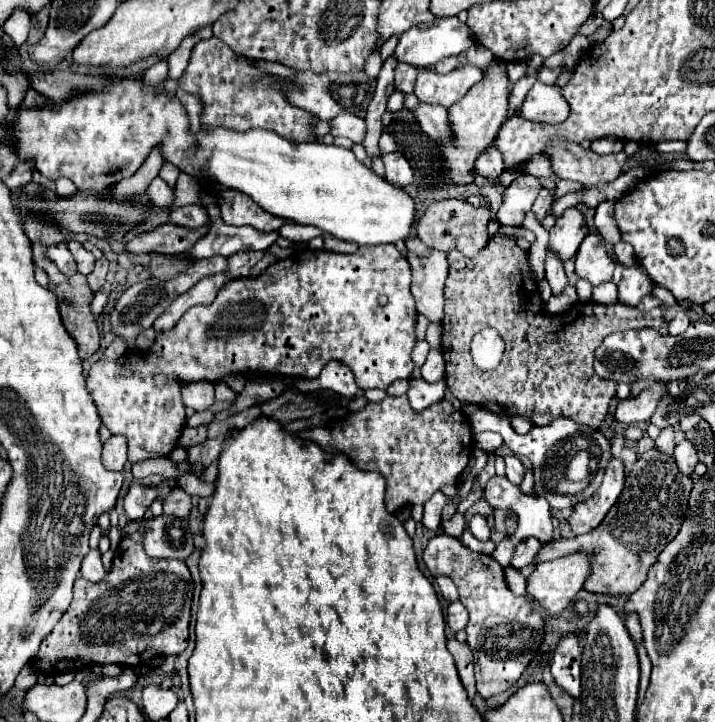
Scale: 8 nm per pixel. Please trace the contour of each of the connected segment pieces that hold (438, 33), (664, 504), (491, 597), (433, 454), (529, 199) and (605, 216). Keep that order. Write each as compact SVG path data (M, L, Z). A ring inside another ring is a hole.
M446 17L446 19L434 19L432 23L422 23L414 25L414 29L408 29L398 37L398 45L394 55L412 65L412 67L432 67L436 61L450 57L450 55L460 55L468 51L468 47L474 43L472 31L468 25L460 23L456 17Z
M656 449L646 451L626 475L626 485L616 501L614 509L608 511L604 521L586 535L580 537L554 537L550 545L542 545L534 565L564 557L576 549L594 551L592 573L584 583L584 589L600 595L630 595L646 581L650 565L658 561L662 549L676 537L688 509L688 497L692 491L692 477L680 473L674 457L668 457Z
M436 535L428 541L422 561L426 569L438 577L450 577L460 593L462 605L468 609L468 645L474 653L476 665L476 687L482 699L490 699L498 693L510 689L528 667L528 663L538 653L544 635L546 635L546 621L536 607L532 607L528 597L514 595L506 581L502 565L482 553L474 553L466 549L460 539L450 535Z
M406 395L400 397L384 397L378 403L366 403L360 411L350 413L350 425L346 419L336 421L336 427L312 427L310 431L304 431L300 435L302 439L310 439L318 443L322 449L328 449L332 453L344 453L348 459L368 471L378 471L386 479L386 509L390 513L396 513L404 507L426 503L442 485L456 485L458 477L462 475L462 469L466 469L472 453L472 435L468 429L468 417L458 411L448 399L438 401L438 405L432 405L424 411L414 411L408 403Z
M528 173L518 175L504 191L502 205L496 213L498 221L502 225L520 227L524 221L524 215L532 209L532 203L538 197L540 189L542 189L542 183L538 177L528 175Z
M604 201L596 207L596 215L594 215L594 227L598 231L598 235L608 243L614 245L620 241L620 229L616 225L614 219L614 201Z

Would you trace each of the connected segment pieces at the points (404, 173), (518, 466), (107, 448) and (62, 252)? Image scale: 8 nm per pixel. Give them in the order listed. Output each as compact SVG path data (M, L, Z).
M384 153L382 155L384 161L384 169L386 169L386 181L390 181L392 185L404 187L414 183L414 171L410 169L408 161L402 157L402 153Z
M514 455L504 457L504 461L506 461L506 477L508 477L514 485L520 485L522 479L524 479L524 465L522 465L520 459L514 457Z
M112 435L102 449L102 463L110 471L122 471L126 463L126 437Z
M62 241L62 243L56 243L56 245L50 245L46 249L46 257L64 273L64 275L74 275L76 273L76 263L74 263L74 257L72 253L68 251L68 245Z

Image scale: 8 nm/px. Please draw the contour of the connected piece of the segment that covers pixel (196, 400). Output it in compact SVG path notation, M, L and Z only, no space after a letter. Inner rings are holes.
M208 381L182 385L182 401L186 407L206 411L214 403L214 385Z

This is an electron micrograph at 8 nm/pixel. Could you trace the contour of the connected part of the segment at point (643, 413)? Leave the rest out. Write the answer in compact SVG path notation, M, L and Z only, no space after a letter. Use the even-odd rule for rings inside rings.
M654 383L650 385L646 391L642 391L640 395L632 397L632 399L626 399L626 401L620 401L616 405L616 411L614 411L614 419L624 423L624 425L636 425L636 423L642 423L642 421L648 421L660 401L660 395L662 391L666 389L666 383Z

